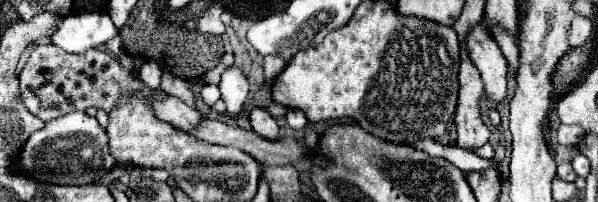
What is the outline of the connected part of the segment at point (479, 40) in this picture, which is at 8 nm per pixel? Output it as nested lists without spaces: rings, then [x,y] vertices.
[[[477,26],[467,36],[469,58],[481,72],[485,94],[493,106],[499,106],[507,98],[507,60],[503,58],[497,42]]]

